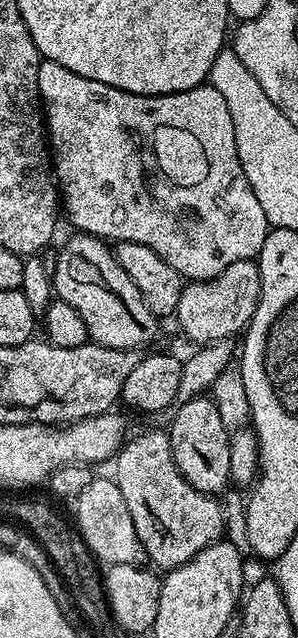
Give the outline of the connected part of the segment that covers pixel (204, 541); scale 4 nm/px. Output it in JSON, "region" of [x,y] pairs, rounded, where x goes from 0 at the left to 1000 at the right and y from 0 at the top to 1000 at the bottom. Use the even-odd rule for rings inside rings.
{"region":[[[550,672],[473,674],[450,687],[446,682],[423,685],[406,694],[406,704],[386,713],[389,724],[386,754],[399,771],[413,771],[413,790],[426,790],[426,803],[440,803],[440,821],[453,821],[453,834],[487,861],[487,875],[513,879],[517,889],[544,887],[544,895],[554,897],[584,893],[745,842],[742,829],[755,824],[755,806],[728,788],[738,785],[725,779],[641,765],[641,759],[614,752],[574,715],[567,682]]]}

